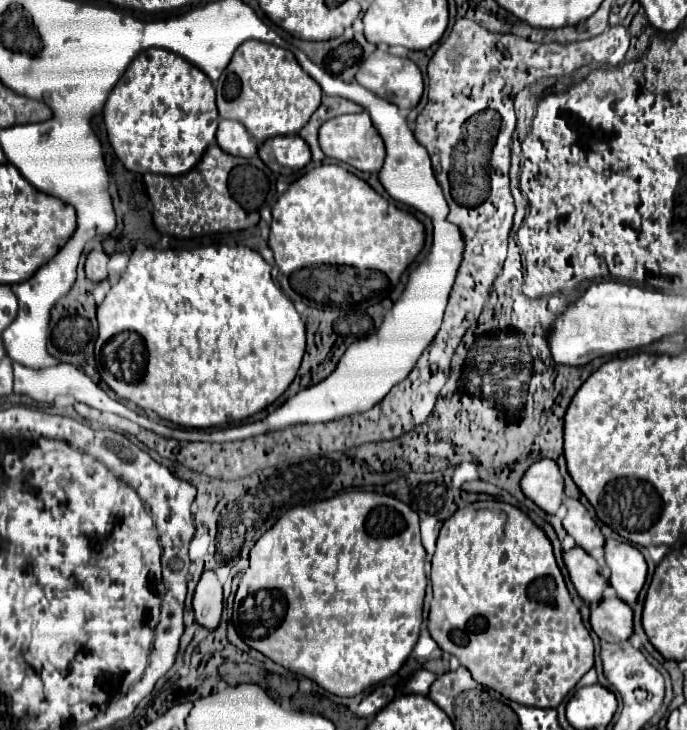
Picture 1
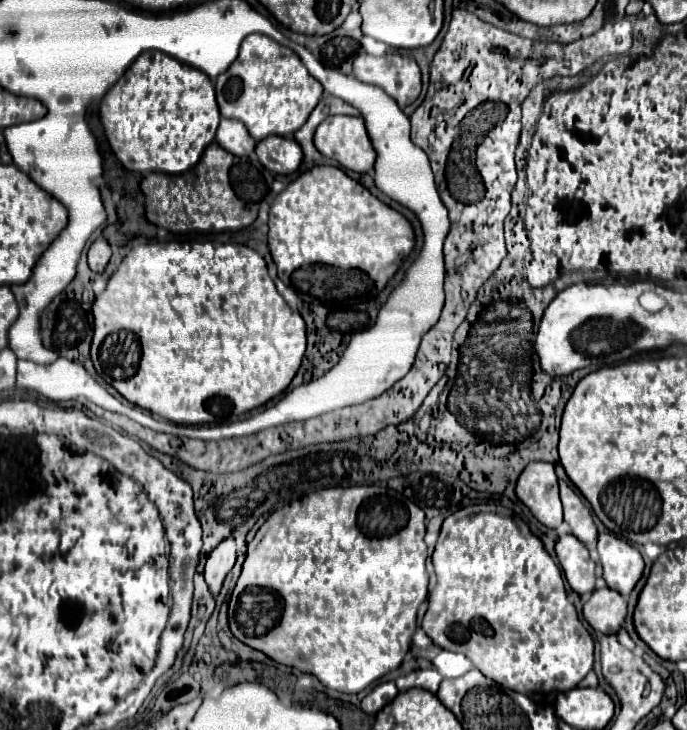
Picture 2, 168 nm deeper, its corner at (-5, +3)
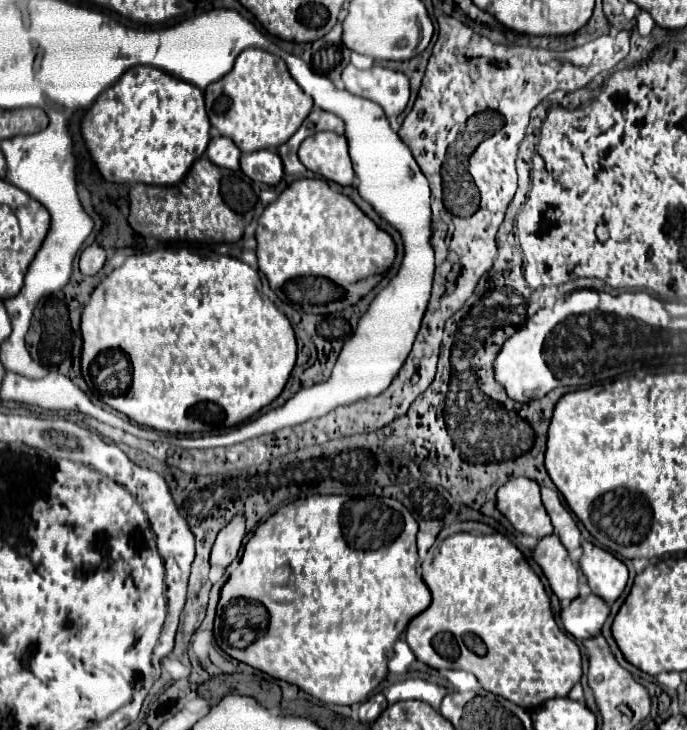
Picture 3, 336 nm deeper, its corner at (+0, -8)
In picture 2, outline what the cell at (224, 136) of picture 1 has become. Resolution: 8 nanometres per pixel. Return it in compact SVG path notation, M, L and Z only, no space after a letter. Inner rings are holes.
M234 119L220 121L216 141L218 145L222 145L228 153L234 153L236 157L246 157L256 147L256 141L250 137L250 133L246 133L246 127Z

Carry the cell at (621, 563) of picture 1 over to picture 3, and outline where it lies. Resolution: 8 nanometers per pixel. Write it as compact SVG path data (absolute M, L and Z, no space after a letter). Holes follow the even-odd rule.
M583 542L579 566L587 578L591 592L601 596L607 604L615 602L627 586L627 566L607 550L593 546L591 542Z

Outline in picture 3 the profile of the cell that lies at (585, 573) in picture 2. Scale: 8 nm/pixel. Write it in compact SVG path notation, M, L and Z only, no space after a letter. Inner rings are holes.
M549 534L537 542L537 546L533 548L533 560L541 566L551 590L561 602L571 602L579 596L579 572L571 564L563 544L555 534Z

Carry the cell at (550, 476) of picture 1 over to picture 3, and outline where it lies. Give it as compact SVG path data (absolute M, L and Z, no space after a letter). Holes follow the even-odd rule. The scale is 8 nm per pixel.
M515 478L497 490L497 510L517 532L533 538L553 534L551 520L541 504L539 484L529 478Z

